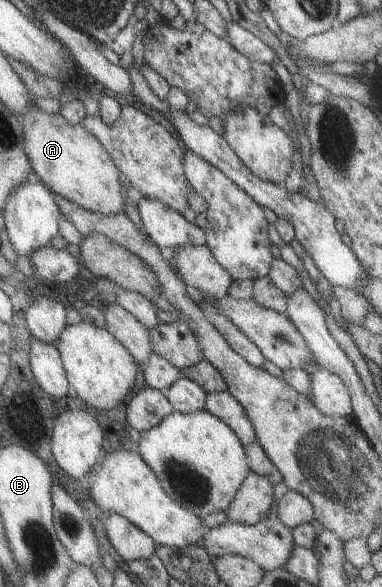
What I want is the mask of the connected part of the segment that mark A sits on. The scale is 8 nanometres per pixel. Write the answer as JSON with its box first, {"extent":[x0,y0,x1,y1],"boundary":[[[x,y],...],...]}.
{"extent":[20,106,128,215],"boundary":[[[37,106],[30,107],[20,119],[23,121],[26,155],[28,155],[32,170],[42,179],[41,183],[46,188],[92,212],[102,215],[126,214],[125,203],[128,197],[125,197],[122,191],[120,181],[122,175],[116,163],[112,161],[110,153],[88,129],[85,129],[84,125],[69,123],[61,114],[49,115]]]}

